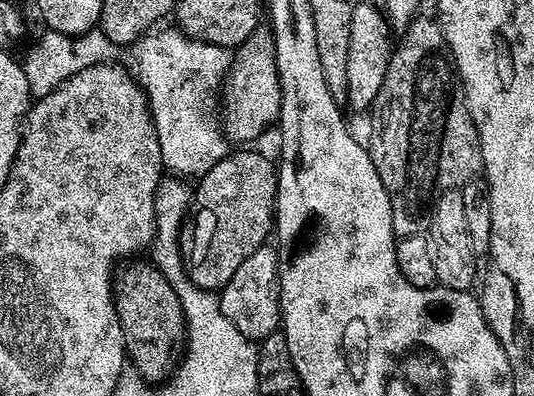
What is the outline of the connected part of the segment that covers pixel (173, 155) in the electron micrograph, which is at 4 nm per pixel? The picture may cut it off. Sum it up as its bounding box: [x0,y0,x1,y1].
[132,27,231,178]

